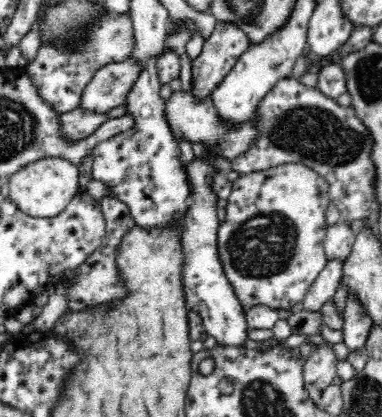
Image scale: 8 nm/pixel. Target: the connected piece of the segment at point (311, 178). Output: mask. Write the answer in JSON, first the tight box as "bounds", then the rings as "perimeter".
{"bounds":[218,163,330,310],"perimeter":[[[287,163],[264,171],[243,174],[232,182],[225,206],[225,219],[219,223],[218,257],[236,298],[245,309],[262,305],[278,310],[300,306],[312,281],[326,267],[323,249],[327,229],[326,209],[330,203],[328,182],[316,171],[302,164]]]}

